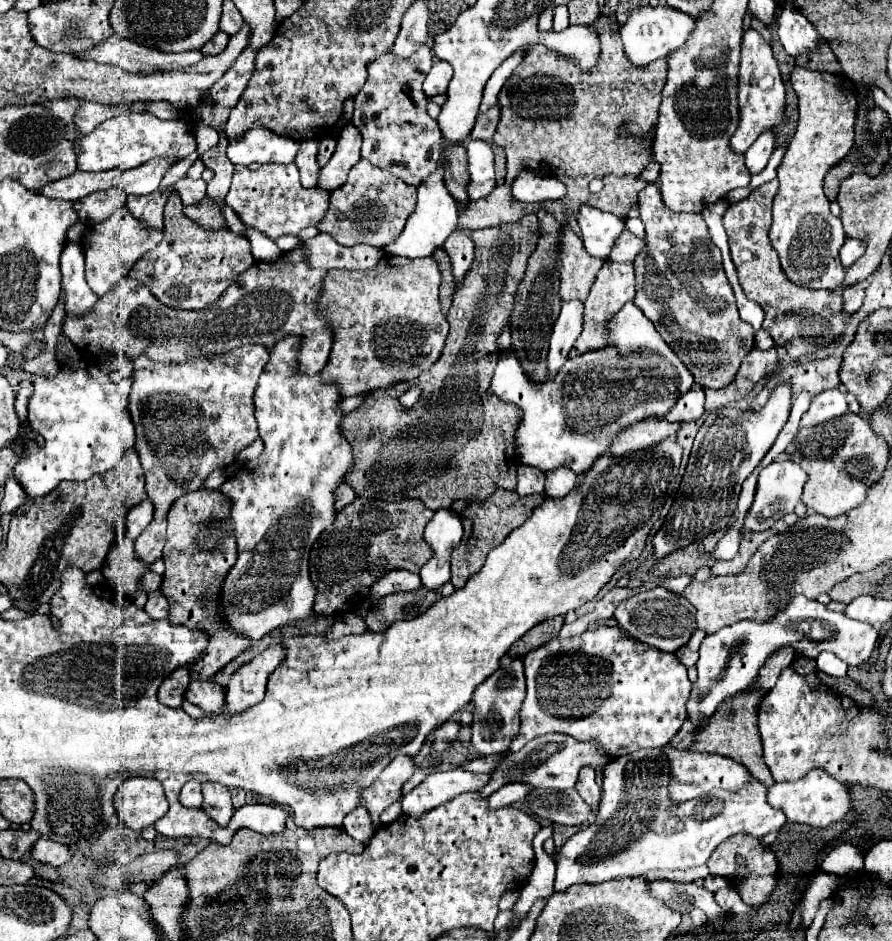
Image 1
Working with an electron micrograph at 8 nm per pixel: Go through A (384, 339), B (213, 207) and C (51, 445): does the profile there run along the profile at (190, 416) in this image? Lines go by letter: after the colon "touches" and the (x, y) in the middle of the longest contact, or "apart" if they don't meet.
A: apart
B: apart
C: touches (130, 413)

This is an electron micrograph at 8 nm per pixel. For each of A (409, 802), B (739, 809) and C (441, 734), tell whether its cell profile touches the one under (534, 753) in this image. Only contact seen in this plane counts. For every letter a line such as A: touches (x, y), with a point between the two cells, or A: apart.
A: touches (485, 785)
B: touches (606, 763)
C: apart

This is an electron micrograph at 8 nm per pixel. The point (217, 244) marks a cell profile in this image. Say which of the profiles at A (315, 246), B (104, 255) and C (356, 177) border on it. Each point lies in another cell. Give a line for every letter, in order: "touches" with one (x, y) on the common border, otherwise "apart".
A: touches (226, 288)
B: touches (146, 252)
C: apart

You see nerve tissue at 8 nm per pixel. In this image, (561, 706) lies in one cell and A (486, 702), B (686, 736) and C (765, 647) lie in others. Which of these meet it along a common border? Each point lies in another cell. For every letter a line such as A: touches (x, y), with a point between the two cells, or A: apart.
A: touches (522, 703)
B: touches (678, 730)
C: touches (687, 702)

